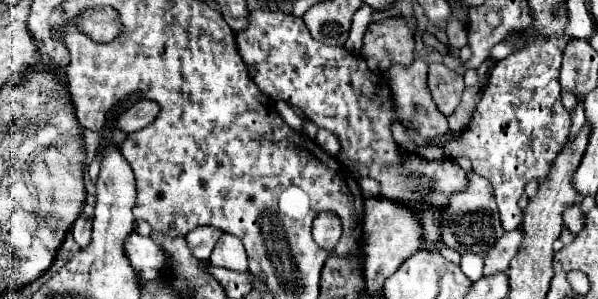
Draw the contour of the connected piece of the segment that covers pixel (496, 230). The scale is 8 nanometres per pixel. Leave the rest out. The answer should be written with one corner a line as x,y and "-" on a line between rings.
474,172
468,174
468,180
470,180
468,190
450,196
450,200
444,208
444,238
442,238
442,242
446,246
458,250
460,254
474,252
474,254
484,256
492,248
492,244
504,234
504,228
502,228
498,208
494,204
492,184

